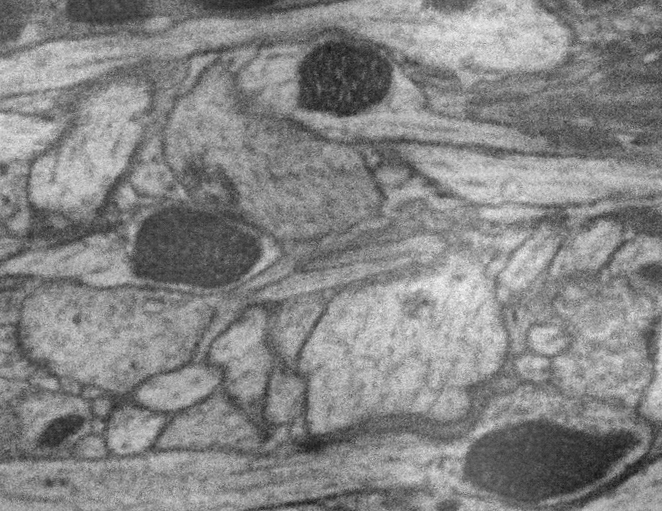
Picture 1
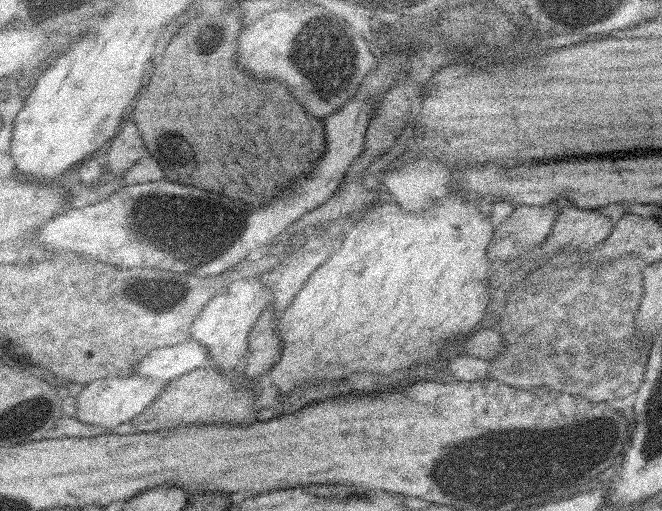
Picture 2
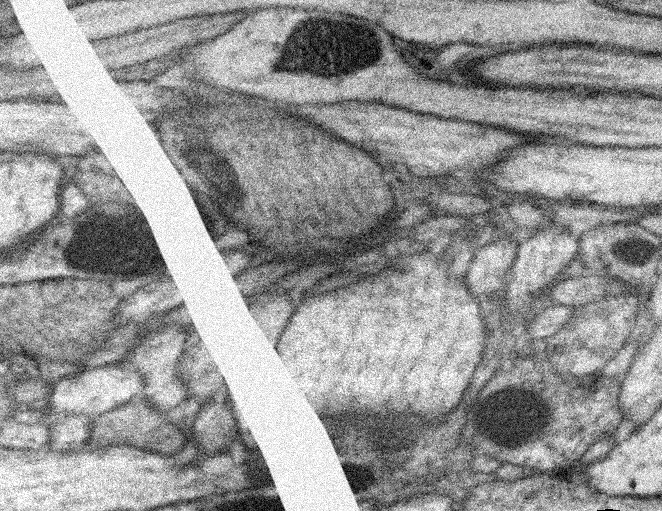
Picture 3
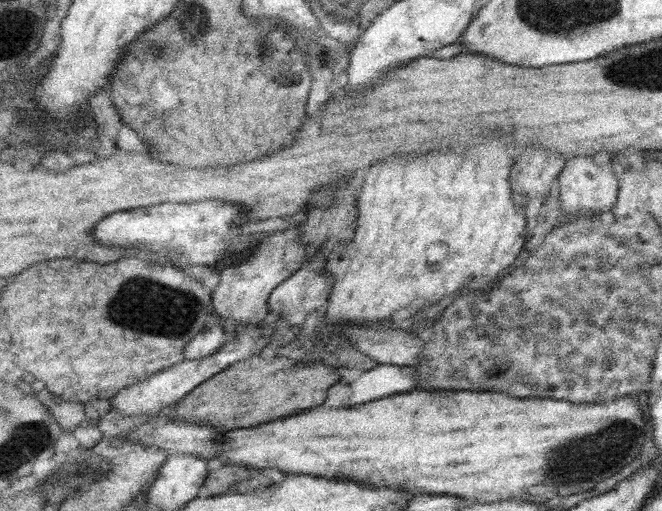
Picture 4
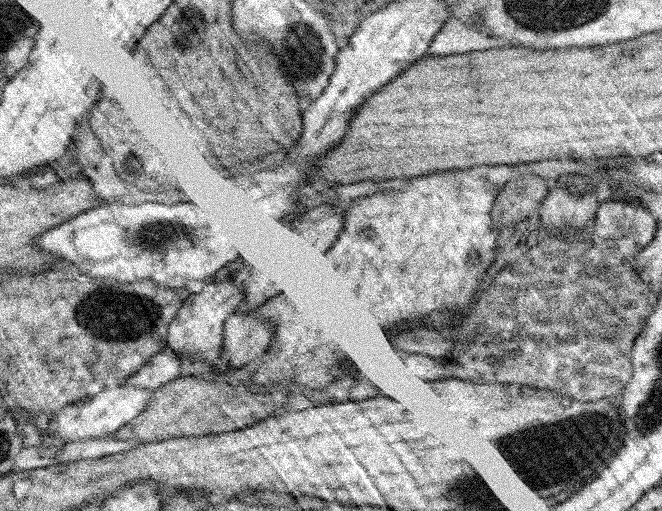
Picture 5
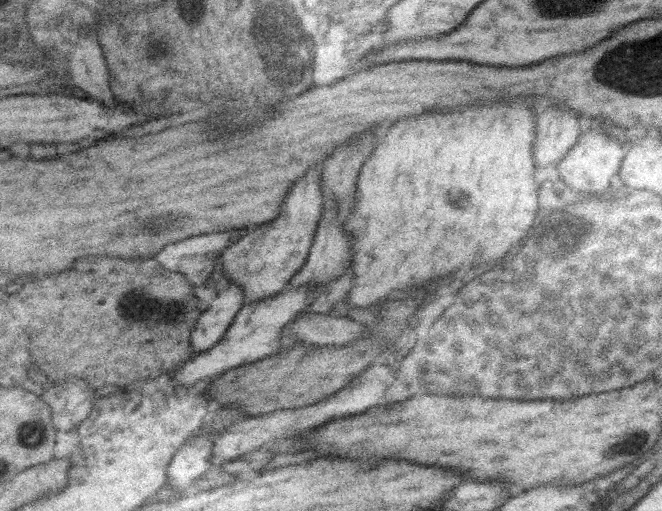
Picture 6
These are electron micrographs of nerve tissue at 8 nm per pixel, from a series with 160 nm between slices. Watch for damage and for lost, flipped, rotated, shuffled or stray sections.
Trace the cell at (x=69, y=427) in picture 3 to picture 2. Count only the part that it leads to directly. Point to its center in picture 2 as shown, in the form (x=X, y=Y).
(x=107, y=403)

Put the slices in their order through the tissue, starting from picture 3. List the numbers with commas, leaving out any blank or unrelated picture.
3, 1, 2, 5, 4, 6

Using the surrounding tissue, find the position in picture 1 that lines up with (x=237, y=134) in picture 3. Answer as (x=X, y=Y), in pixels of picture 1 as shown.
(x=247, y=171)

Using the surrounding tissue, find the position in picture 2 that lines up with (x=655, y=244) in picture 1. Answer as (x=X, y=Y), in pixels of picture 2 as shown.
(x=626, y=252)

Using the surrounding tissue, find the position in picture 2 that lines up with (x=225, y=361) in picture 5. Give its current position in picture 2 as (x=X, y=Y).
(x=269, y=336)

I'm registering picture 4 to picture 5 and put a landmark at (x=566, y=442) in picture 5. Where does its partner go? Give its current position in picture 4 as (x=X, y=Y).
(x=576, y=452)

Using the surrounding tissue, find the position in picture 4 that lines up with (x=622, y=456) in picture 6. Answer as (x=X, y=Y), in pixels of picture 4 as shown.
(x=622, y=456)

